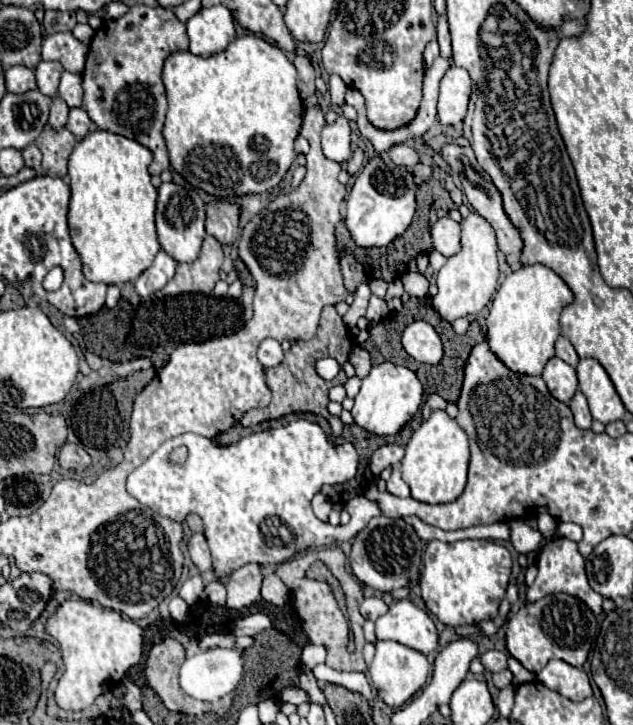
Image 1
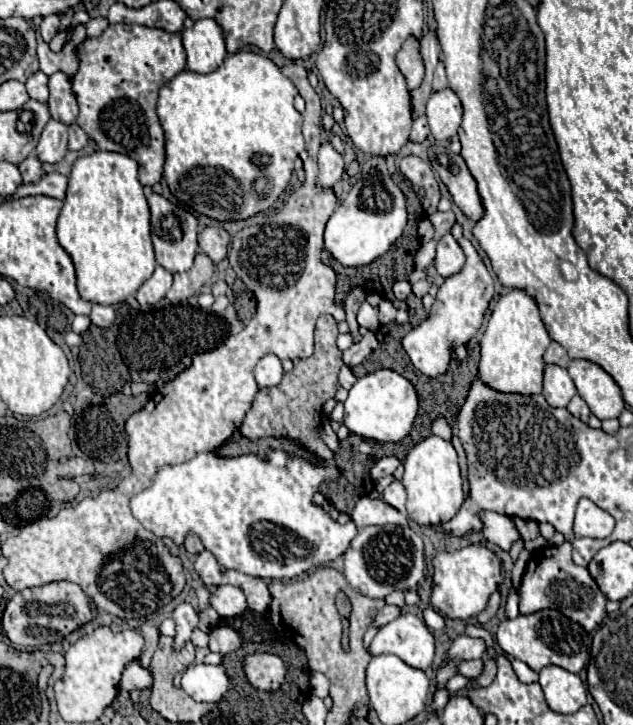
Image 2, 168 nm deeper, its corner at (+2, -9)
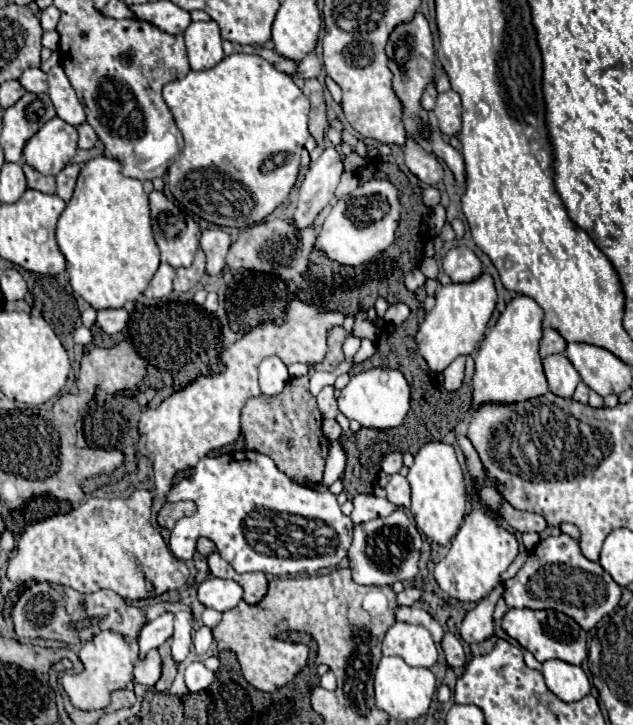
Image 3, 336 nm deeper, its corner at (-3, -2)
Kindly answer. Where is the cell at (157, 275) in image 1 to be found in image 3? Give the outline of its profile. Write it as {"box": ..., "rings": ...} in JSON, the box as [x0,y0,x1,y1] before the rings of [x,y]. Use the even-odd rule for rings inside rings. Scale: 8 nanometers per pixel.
{"box":[146,264,174,298],"rings":[[[160,264],[158,272],[150,280],[150,286],[146,288],[148,298],[164,298],[172,292],[172,280],[174,280],[174,268],[170,264]]]}

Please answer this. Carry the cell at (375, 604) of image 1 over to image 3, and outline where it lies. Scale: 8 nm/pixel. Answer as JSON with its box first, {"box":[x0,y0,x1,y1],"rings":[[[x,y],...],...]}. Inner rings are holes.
{"box":[397,588,422,606],"rings":[[[406,588],[402,592],[397,594],[397,605],[400,606],[412,606],[414,602],[418,602],[422,598],[422,590],[420,588]]]}

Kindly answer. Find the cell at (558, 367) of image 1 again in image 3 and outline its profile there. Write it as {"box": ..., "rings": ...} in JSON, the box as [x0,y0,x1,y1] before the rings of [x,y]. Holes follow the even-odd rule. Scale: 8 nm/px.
{"box":[542,354,580,398],"rings":[[[552,354],[542,360],[548,386],[556,396],[570,398],[580,382],[580,374],[564,354]]]}

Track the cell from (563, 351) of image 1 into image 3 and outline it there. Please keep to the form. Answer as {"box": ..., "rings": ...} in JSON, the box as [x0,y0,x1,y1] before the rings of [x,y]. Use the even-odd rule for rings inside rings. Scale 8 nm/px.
{"box":[540,330,566,358],"rings":[[[544,330],[542,340],[540,340],[540,356],[546,358],[550,354],[560,354],[566,350],[564,338],[556,330]]]}

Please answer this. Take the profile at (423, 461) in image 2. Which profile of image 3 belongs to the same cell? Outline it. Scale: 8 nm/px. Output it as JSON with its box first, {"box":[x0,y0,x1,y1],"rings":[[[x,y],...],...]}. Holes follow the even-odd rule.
{"box":[408,442,466,546],"rings":[[[428,442],[414,458],[414,466],[408,472],[412,488],[410,512],[416,520],[418,530],[432,542],[446,546],[458,532],[466,514],[466,486],[464,470],[456,458],[456,452],[446,442]]]}

